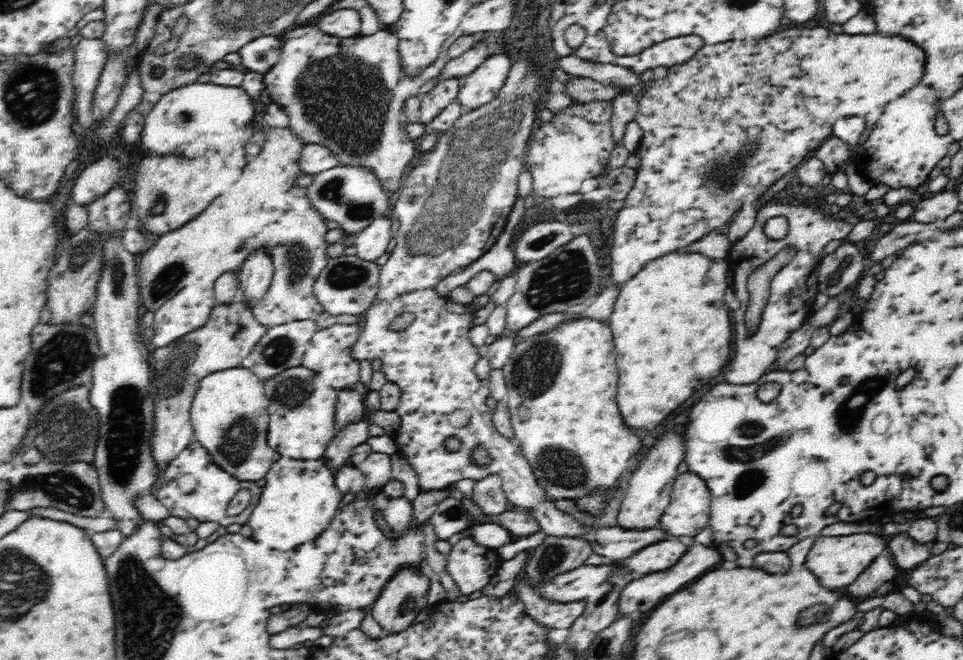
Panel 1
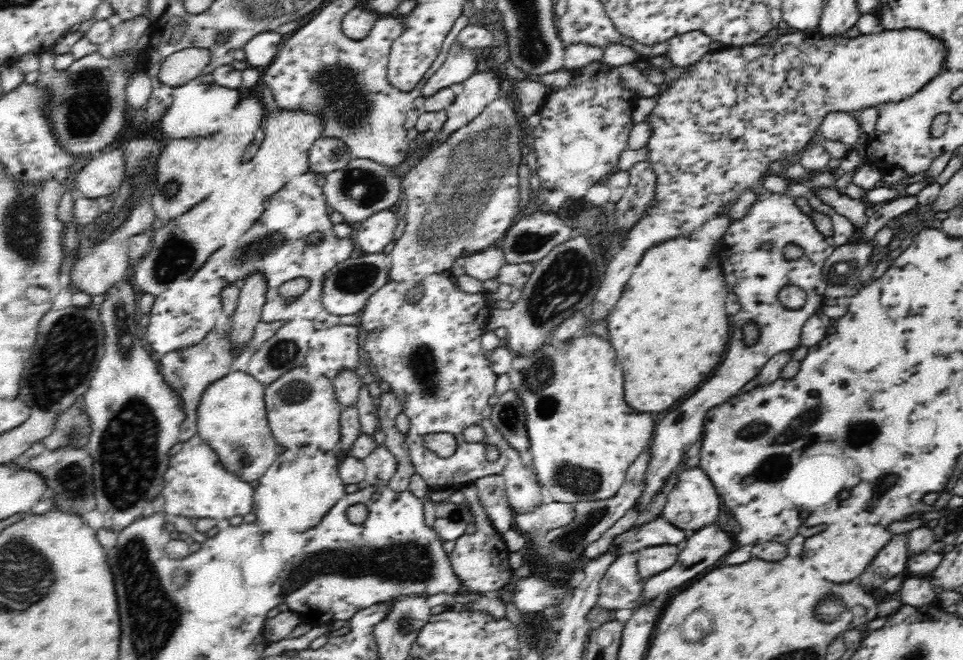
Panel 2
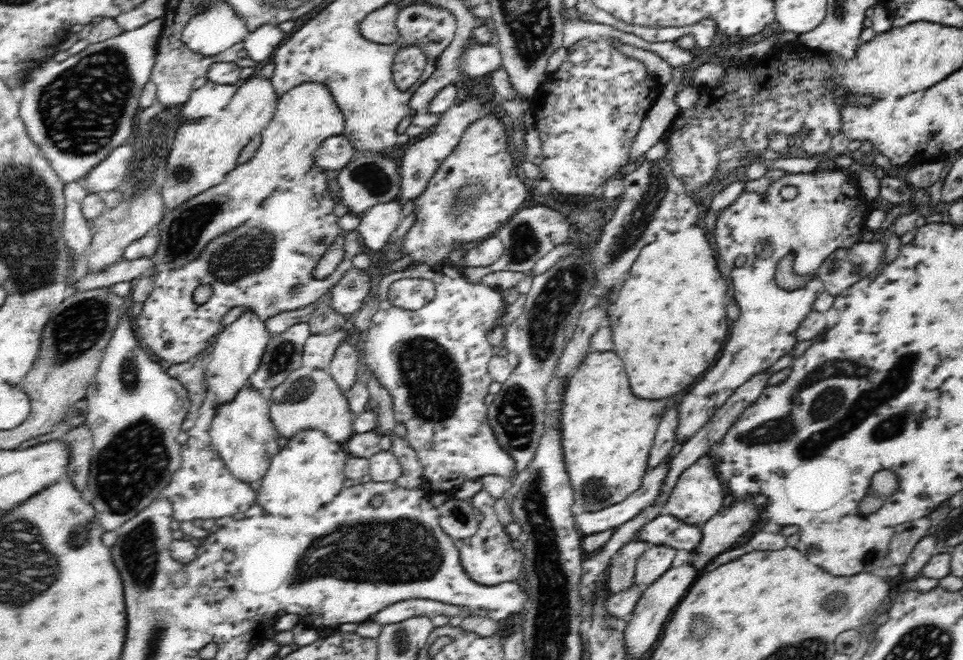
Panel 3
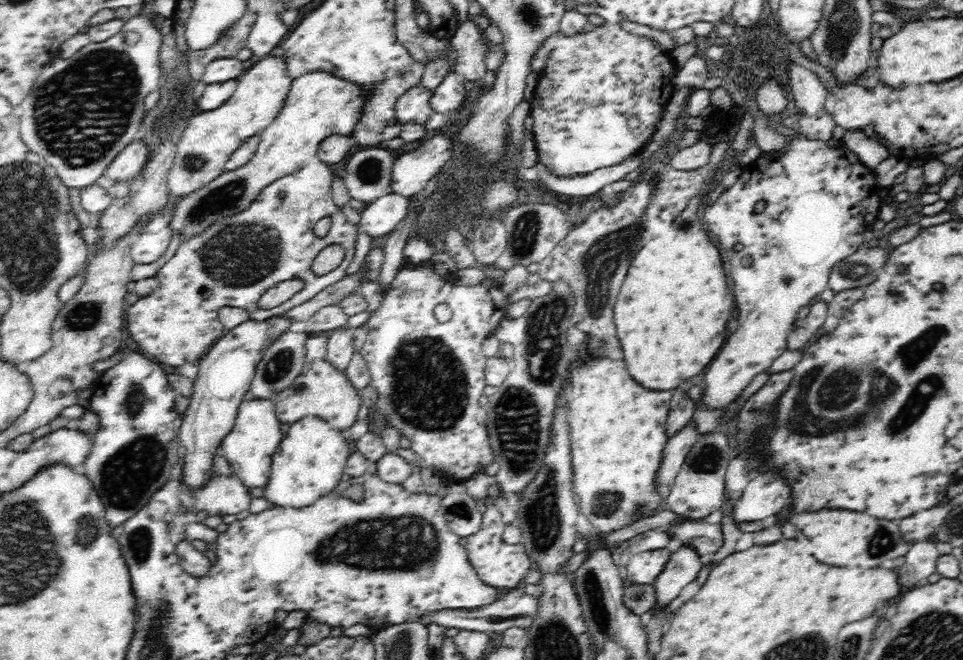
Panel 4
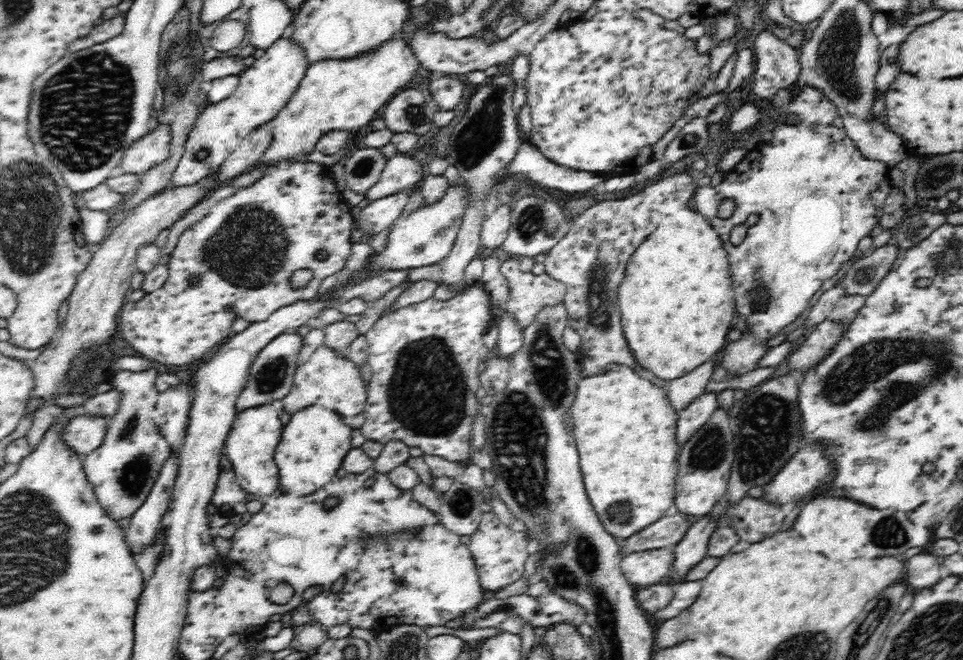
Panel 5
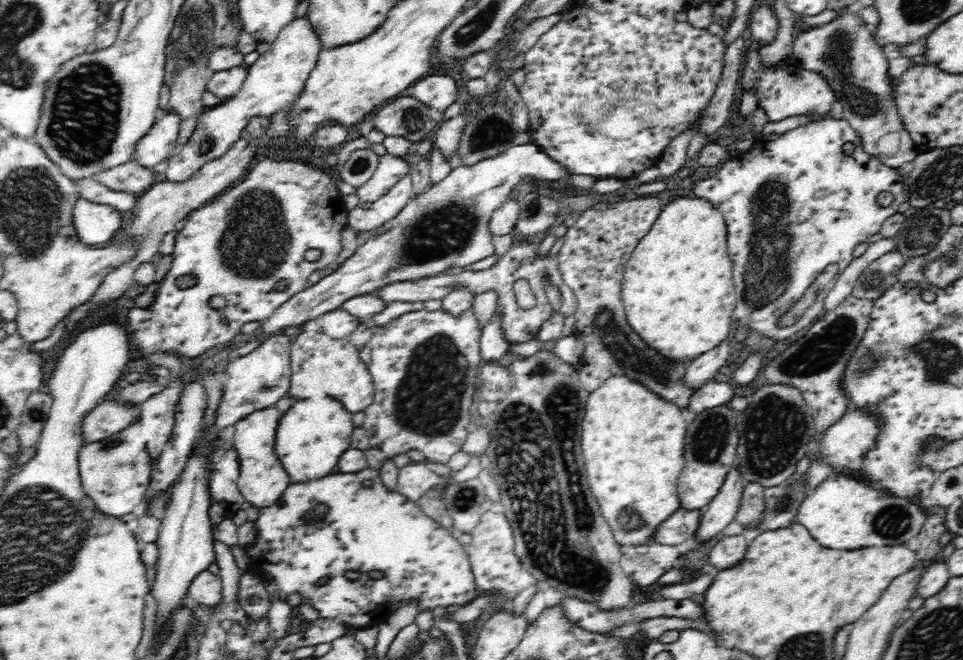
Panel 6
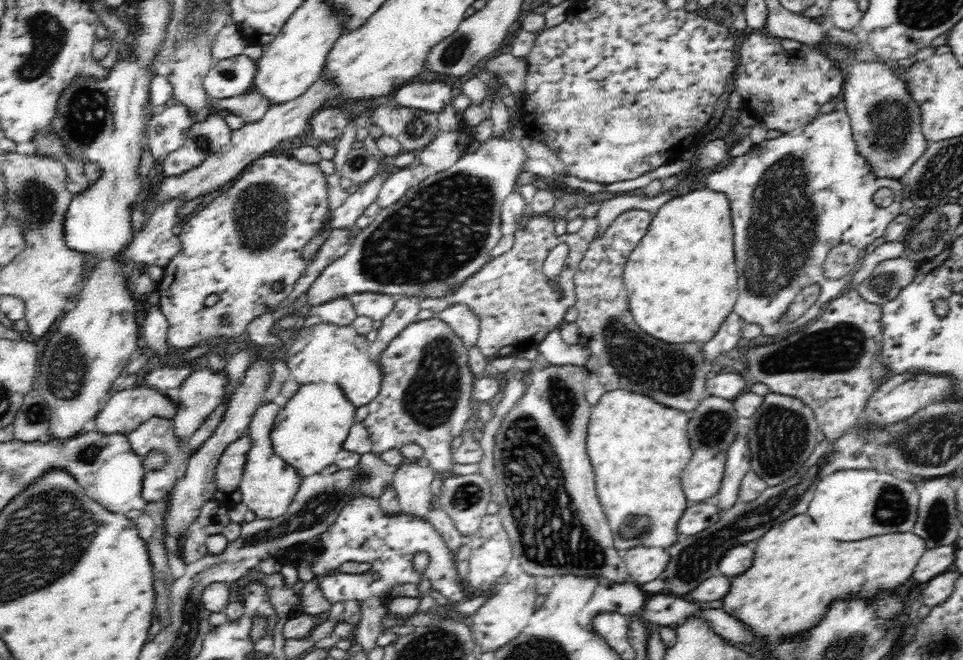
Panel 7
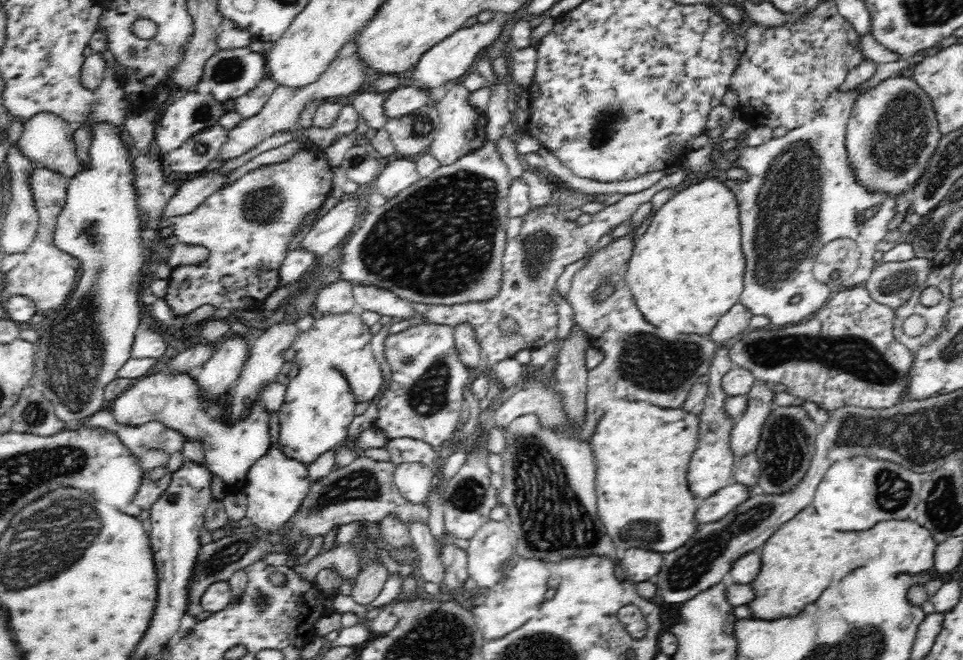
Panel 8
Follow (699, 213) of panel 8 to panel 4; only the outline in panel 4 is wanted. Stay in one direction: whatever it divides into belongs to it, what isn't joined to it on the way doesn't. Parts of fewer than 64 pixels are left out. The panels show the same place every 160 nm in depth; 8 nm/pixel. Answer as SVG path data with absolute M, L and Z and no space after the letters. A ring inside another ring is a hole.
M697 199L691 201L663 234L650 239L636 253L614 305L614 320L628 370L634 379L654 390L672 390L688 380L699 379L702 374L698 372L712 362L720 350L718 346L724 344L726 324L734 310L734 296L728 288L720 252L696 214L698 203Z

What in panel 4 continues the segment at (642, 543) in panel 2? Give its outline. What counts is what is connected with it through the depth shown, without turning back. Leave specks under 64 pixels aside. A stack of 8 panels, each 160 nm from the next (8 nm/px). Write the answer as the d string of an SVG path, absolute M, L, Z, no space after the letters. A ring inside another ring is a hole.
M684 518L683 521L670 526L668 530L682 544L692 545L696 551L700 552L700 556L715 554L724 544L721 524L708 524L700 519L694 521Z

